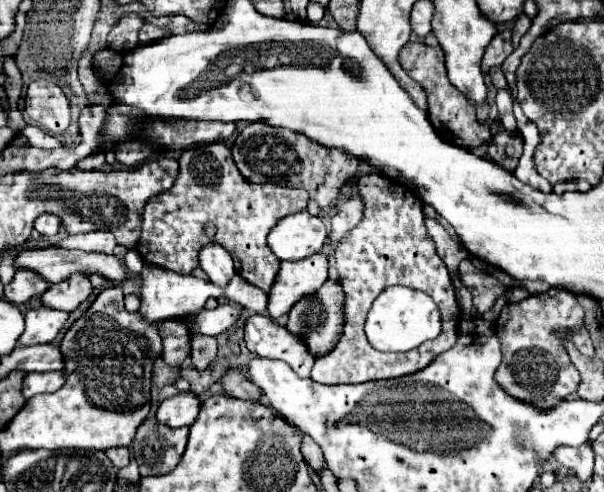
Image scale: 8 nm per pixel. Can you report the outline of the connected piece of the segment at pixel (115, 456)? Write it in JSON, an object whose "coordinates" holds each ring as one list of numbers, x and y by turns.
{"coordinates":[[128,447,108,449,106,455,108,455,108,459,110,459,118,469,122,469,122,467,126,467,126,465,130,463,130,451,128,451]]}

